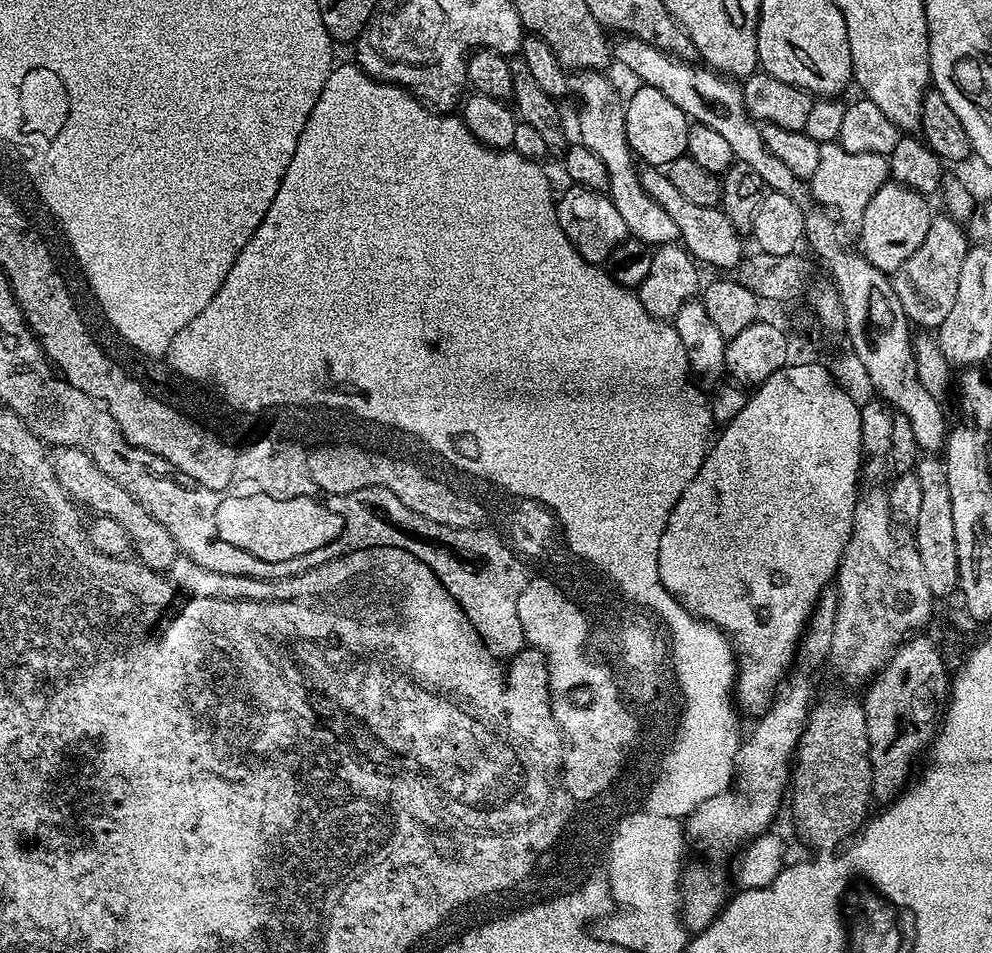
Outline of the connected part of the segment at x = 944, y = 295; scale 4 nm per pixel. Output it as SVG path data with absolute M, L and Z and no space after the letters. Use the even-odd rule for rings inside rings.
M933 215L930 230L926 230L922 246L918 246L918 250L914 250L914 254L910 254L910 258L906 258L906 262L902 262L902 266L898 266L898 270L891 273L894 294L898 294L898 302L902 302L904 315L915 327L917 324L917 329L939 330L942 322L946 322L946 314L950 314L950 309L954 307L954 298L958 294L958 274L962 274L962 262L970 247L964 228L965 225L961 221L950 215Z

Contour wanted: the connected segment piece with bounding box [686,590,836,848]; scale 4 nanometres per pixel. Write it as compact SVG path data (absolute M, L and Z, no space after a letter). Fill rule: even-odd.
M832 590L825 591L816 601L816 607L808 618L794 667L783 677L785 680L781 682L780 689L778 684L772 705L770 700L763 709L764 717L757 722L756 729L749 736L747 733L737 751L734 783L717 796L711 796L706 802L702 802L686 817L686 832L691 839L693 836L696 840L728 848L731 844L751 842L773 827L772 819L775 818L780 803L783 800L785 803L786 793L790 788L790 769L794 763L796 747L808 721L808 710L814 703L812 671L816 664L822 664L827 657L835 613L836 593Z

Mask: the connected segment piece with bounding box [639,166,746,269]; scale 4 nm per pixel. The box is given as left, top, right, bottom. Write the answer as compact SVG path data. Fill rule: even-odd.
M644 166L639 169L642 190L650 194L670 218L674 218L674 226L678 226L680 240L688 250L689 256L695 258L701 265L710 264L714 268L732 268L739 265L746 249L742 241L741 233L736 231L736 227L730 222L730 218L719 207L707 208L698 206L694 202L689 202L687 198L682 198L679 190L670 183L670 178L659 167Z

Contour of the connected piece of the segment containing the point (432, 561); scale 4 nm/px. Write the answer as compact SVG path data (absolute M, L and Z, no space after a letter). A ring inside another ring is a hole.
M356 492L356 496L348 500L348 532L344 532L344 540L340 540L336 548L328 548L328 552L315 551L314 555L325 563L332 560L332 552L340 553L340 548L348 550L348 544L352 544L352 552L358 550L356 544L366 544L368 547L398 546L414 554L414 558L434 570L442 586L470 617L474 630L493 656L511 658L524 651L526 641L517 614L518 596L530 572L516 564L492 536L484 536L484 532L456 532L453 538L444 528L435 528L428 520L412 516L412 512L408 512L396 496L388 496L388 492Z

